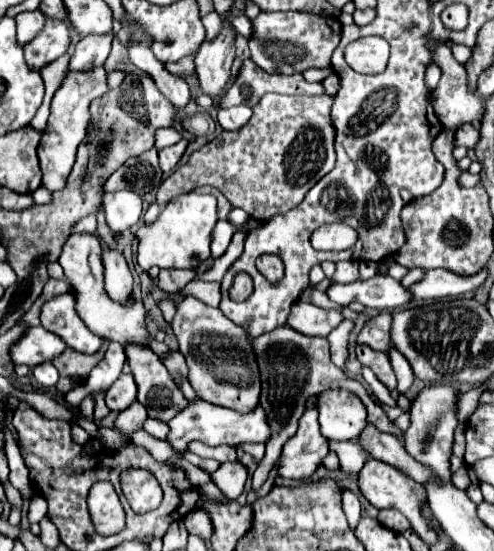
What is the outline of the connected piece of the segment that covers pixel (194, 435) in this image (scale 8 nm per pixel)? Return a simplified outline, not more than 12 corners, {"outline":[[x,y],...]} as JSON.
{"outline":[[189,403],[169,421],[175,453],[205,445],[265,443],[263,409],[237,413]]}

